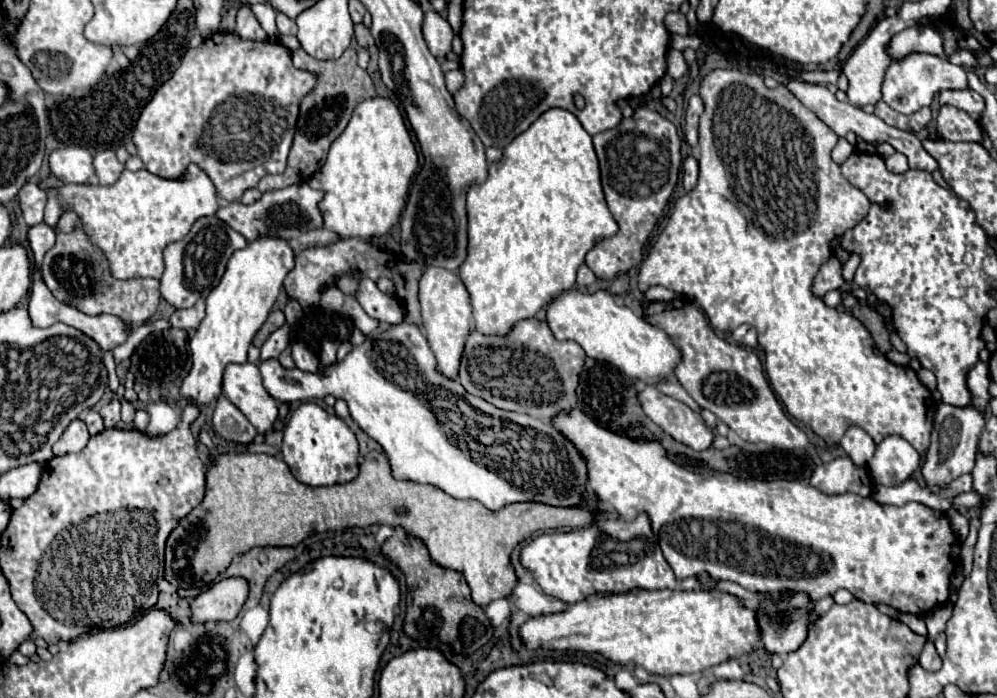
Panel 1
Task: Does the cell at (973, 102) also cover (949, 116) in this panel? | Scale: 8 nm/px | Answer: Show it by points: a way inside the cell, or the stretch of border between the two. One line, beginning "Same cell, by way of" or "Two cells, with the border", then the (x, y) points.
Two cells, with the border (942, 106), (950, 105), (953, 107), (957, 107), (957, 109), (966, 111), (970, 116), (974, 116)

